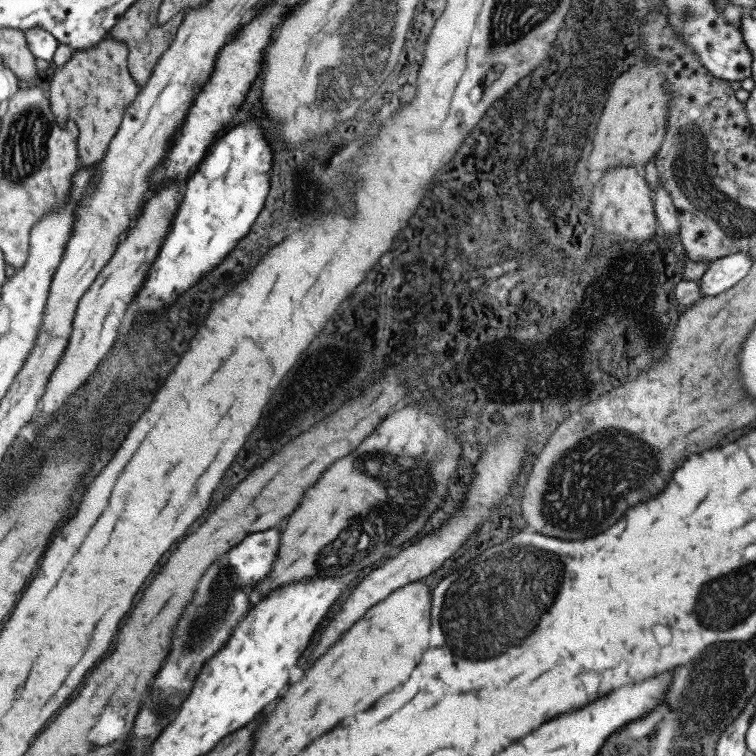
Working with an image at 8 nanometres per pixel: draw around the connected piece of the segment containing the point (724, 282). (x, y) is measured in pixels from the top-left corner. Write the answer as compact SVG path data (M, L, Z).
M734 252L710 261L697 281L701 295L711 297L731 288L748 273L752 260L746 252Z

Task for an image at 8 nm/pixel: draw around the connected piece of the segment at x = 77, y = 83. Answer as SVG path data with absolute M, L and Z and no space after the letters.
M107 36L94 47L80 51L72 50L68 60L62 66L54 68L47 86L49 106L59 126L63 126L67 118L73 118L73 122L77 124L79 136L76 149L79 167L91 166L102 159L109 140L117 132L123 110L137 95L139 86L131 80L125 66L127 55L125 43Z

